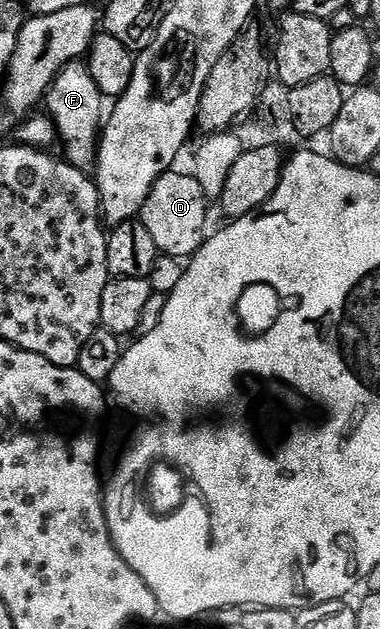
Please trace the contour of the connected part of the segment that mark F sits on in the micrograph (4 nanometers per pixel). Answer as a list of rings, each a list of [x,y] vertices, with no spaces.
[[[82,60],[72,61],[53,77],[46,93],[43,105],[46,114],[54,124],[59,141],[63,143],[63,157],[77,169],[90,170],[97,159],[97,147],[100,144],[100,131],[103,127],[105,98],[95,81],[91,79],[88,64]]]

